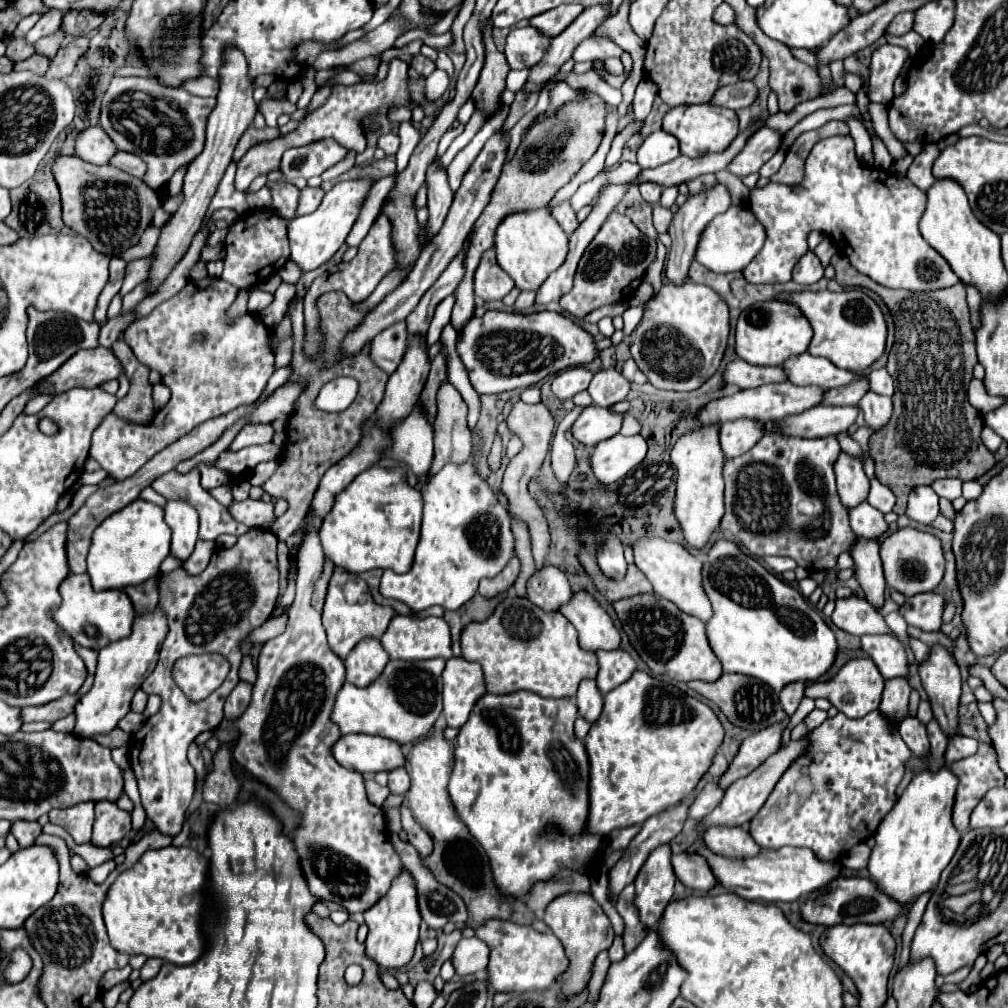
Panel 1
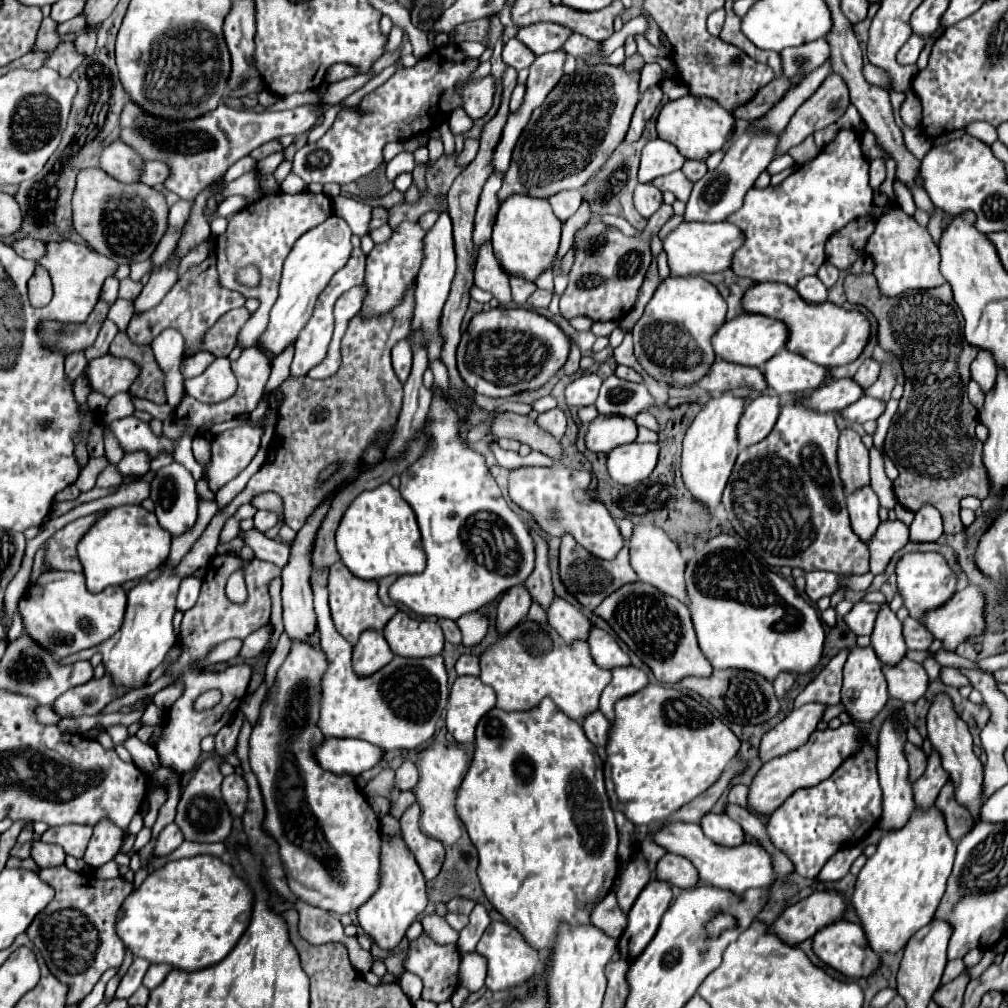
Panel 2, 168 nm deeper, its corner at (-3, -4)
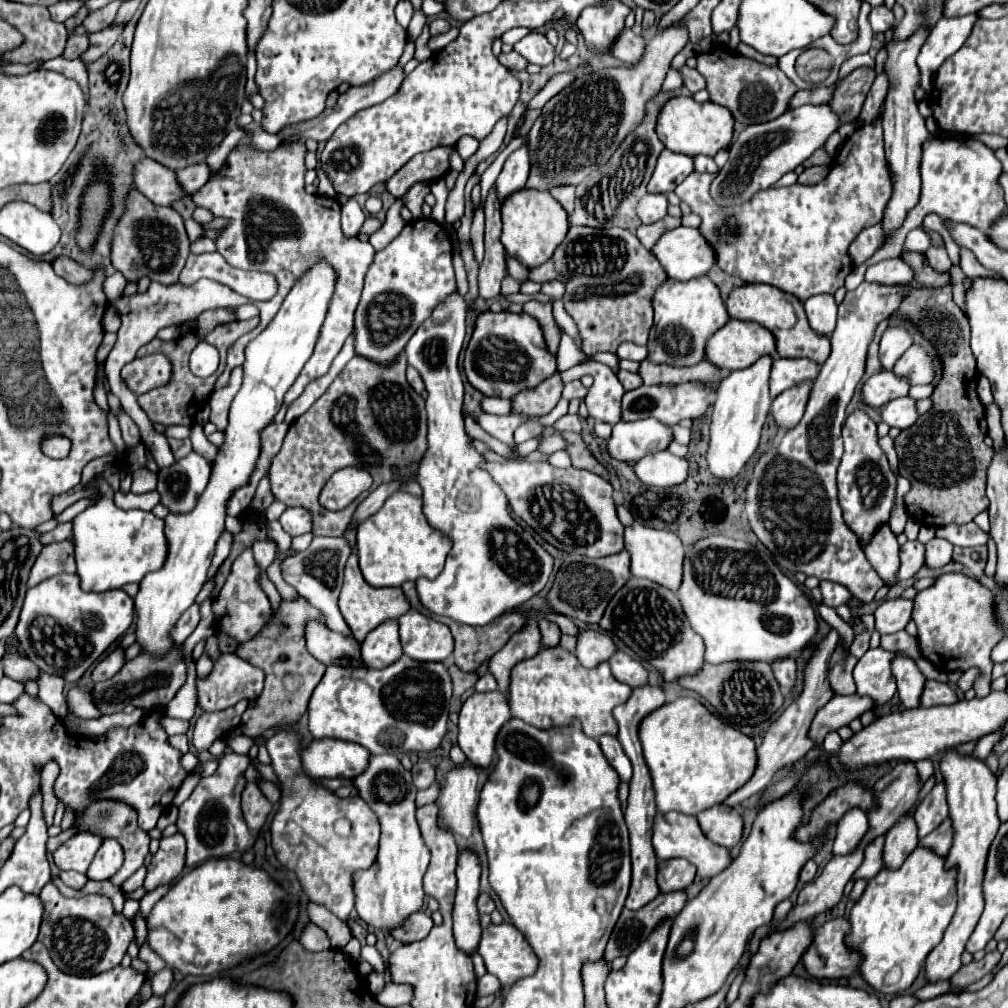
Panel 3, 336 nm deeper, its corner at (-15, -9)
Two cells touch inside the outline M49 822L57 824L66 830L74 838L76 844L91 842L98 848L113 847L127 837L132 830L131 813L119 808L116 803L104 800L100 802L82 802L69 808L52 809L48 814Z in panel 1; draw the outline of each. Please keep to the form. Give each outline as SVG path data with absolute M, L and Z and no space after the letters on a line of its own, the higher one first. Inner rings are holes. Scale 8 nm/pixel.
M109 800L95 802L95 822L91 838L93 846L108 848L118 845L118 842L129 835L130 830L132 830L131 813L122 810L116 803L109 802Z
M92 801L75 804L69 808L52 809L49 822L57 824L74 838L76 844L91 842L95 822L95 803Z

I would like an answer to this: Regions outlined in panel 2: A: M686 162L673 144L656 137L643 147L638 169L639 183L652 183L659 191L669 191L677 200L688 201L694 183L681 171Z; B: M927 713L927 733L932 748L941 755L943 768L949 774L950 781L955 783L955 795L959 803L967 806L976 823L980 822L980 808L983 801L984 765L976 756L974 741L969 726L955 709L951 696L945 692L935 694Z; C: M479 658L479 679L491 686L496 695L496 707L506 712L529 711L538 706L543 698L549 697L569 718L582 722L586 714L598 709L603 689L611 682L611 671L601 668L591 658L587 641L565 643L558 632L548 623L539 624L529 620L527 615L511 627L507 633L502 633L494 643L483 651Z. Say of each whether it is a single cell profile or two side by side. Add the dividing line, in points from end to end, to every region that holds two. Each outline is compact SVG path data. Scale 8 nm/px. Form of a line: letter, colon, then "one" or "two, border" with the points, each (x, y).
A: two, border (680, 169), (658, 175), (652, 182)
B: one
C: one

